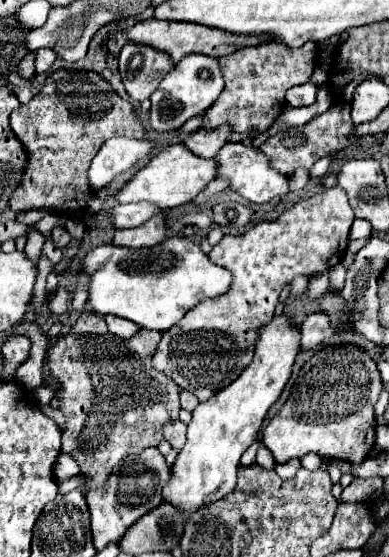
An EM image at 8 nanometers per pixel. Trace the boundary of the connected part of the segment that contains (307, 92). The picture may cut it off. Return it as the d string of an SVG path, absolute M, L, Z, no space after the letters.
M306 82L302 86L294 86L286 92L286 102L290 106L312 106L316 102L318 86L314 82Z

